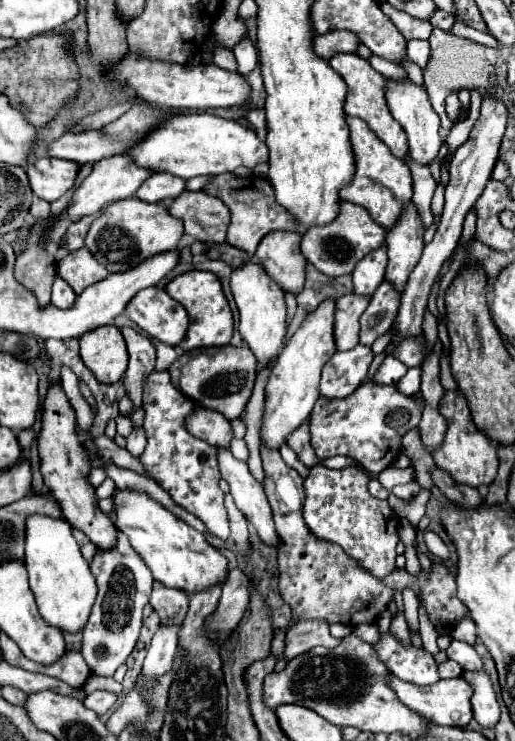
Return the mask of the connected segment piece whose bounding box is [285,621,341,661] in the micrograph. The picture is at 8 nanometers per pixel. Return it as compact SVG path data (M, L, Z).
M299 621L287 631L287 643L285 643L285 659L293 659L299 653L309 651L315 645L335 647L341 639L335 639L329 635L329 623L327 621Z

